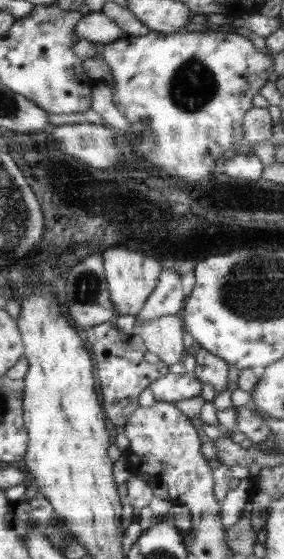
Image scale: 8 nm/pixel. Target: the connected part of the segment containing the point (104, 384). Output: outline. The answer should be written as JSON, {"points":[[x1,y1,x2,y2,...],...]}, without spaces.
{"points":[[115,319,96,324,85,329,86,340,90,344,94,362,98,366,98,380,102,390,102,406,105,418,108,418,121,429,136,408,138,399,144,388,154,380,162,378,169,372,168,365,162,361,150,363,144,359,147,348,142,338,133,333,125,334,117,328]]}

